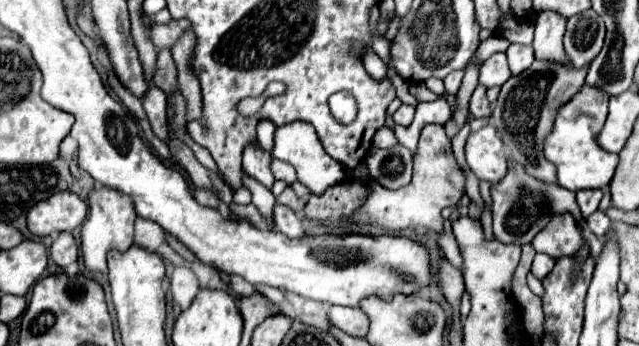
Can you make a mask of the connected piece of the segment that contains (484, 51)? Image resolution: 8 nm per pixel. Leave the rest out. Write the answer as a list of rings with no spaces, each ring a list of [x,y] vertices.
[[[492,36],[492,38],[484,40],[484,42],[478,46],[478,50],[476,50],[474,58],[480,58],[480,60],[484,62],[484,60],[486,60],[486,58],[490,58],[492,54],[496,54],[496,52],[500,52],[500,50],[506,50],[508,46],[510,46],[510,42],[508,42],[506,38]]]

